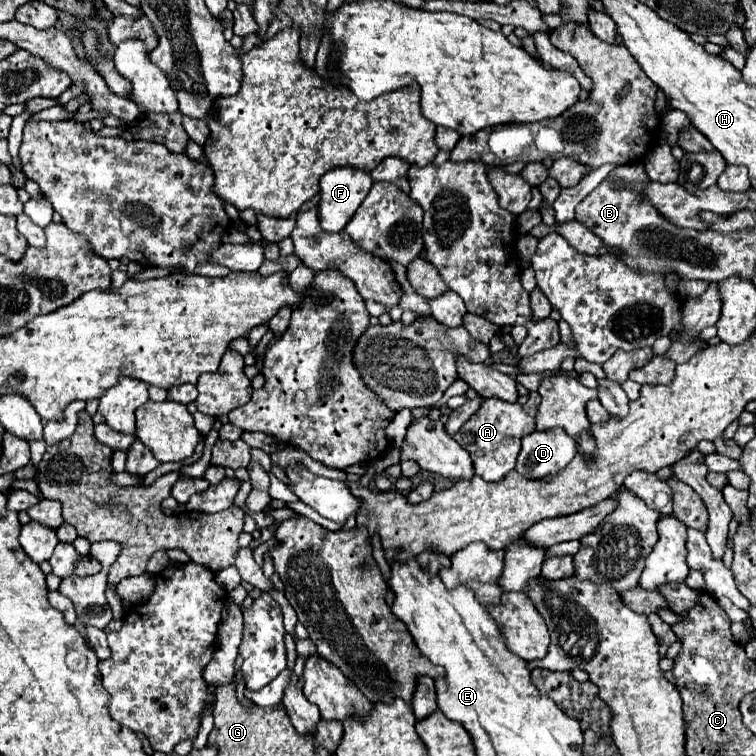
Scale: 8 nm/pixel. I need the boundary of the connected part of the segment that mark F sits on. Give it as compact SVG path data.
M334 168L320 178L318 218L324 232L340 232L372 188L368 172L358 168Z

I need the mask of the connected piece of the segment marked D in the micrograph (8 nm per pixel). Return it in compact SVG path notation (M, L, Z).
M560 428L532 432L522 438L516 472L530 480L542 480L562 472L576 456L576 442Z

